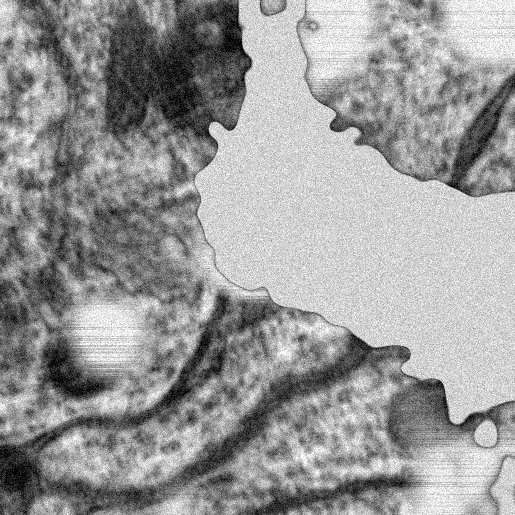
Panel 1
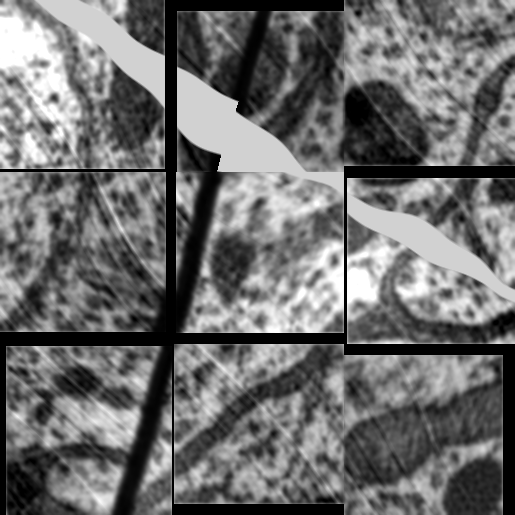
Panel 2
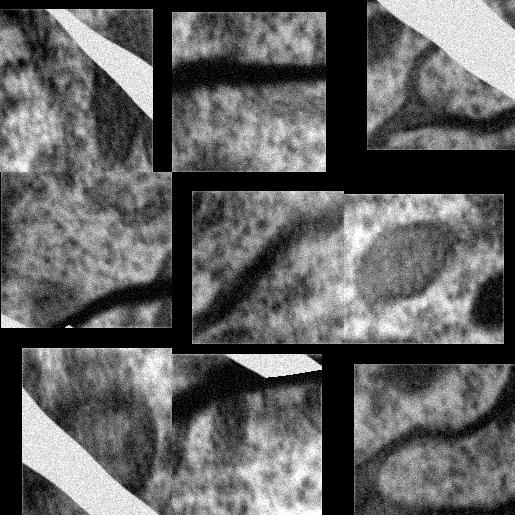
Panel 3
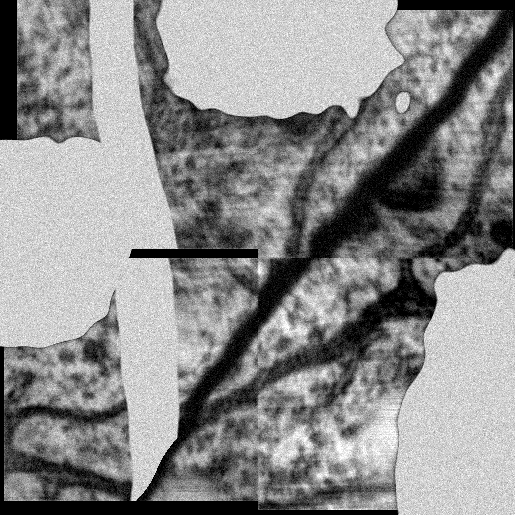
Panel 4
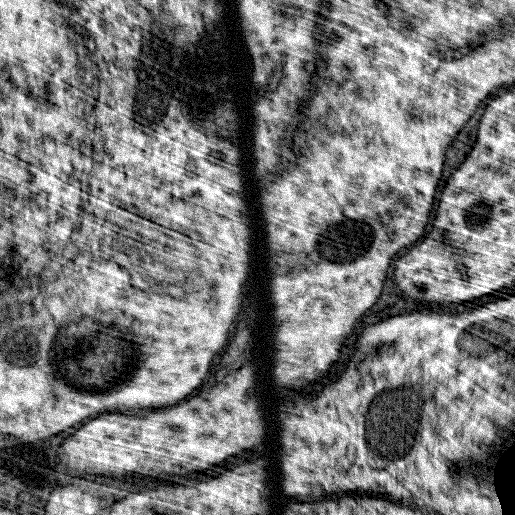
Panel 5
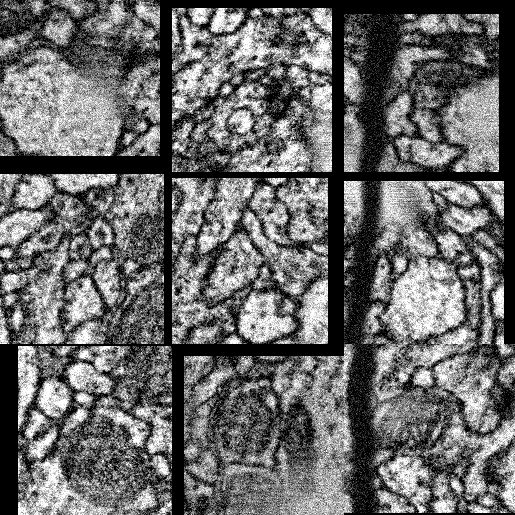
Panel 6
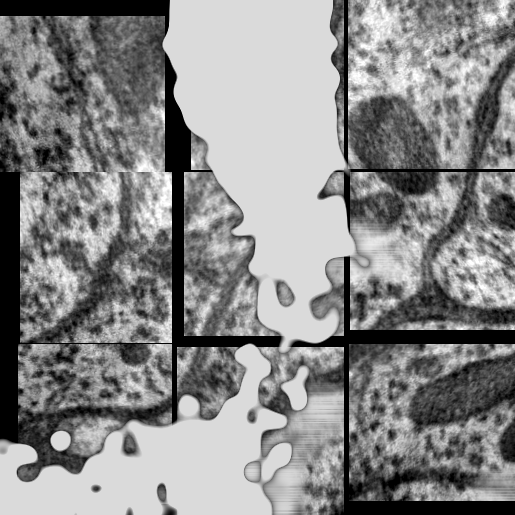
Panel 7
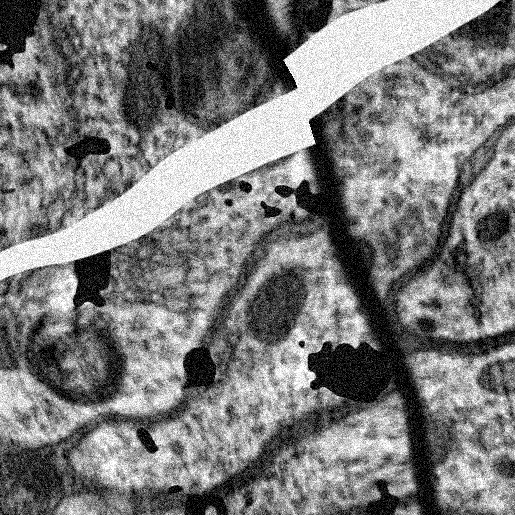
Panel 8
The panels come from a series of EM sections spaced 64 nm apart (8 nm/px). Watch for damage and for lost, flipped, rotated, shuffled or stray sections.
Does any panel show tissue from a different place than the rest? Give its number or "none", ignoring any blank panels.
6

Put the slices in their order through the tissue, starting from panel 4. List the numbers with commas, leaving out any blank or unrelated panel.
4, 7, 2, 3, 1, 5, 8

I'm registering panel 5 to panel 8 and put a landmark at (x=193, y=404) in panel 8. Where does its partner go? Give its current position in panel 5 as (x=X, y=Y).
(x=207, y=389)

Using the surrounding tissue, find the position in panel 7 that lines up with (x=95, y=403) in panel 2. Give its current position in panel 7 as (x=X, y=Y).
(x=116, y=364)

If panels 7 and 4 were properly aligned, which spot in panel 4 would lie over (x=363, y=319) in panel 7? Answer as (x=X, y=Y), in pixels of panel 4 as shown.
(x=350, y=312)

